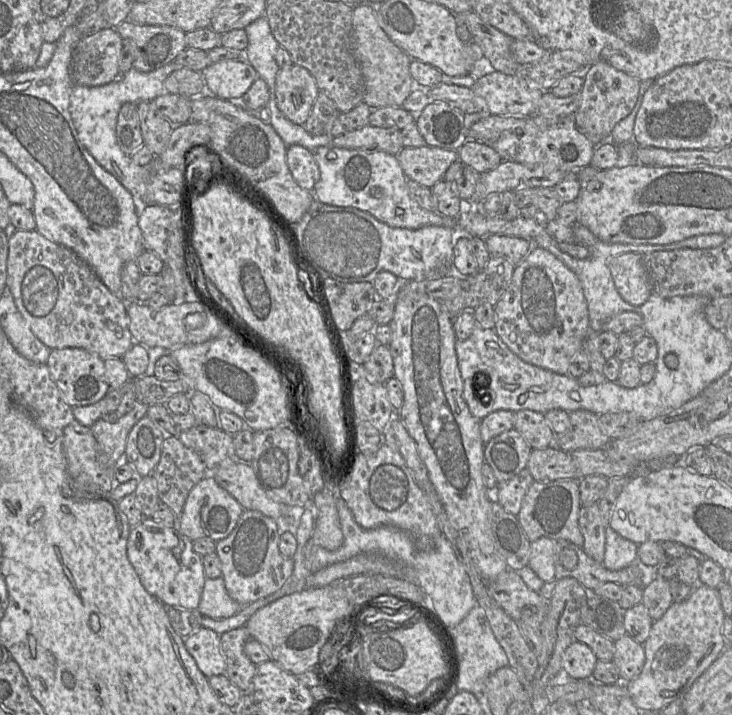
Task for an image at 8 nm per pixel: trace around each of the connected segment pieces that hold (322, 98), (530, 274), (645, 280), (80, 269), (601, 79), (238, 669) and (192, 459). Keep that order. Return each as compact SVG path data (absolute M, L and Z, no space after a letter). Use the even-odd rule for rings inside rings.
M320 91L303 126L312 135L331 135L333 124L340 113L334 101Z
M533 246L527 256L515 266L510 283L494 309L494 330L514 354L529 364L558 374L568 374L572 359L584 349L590 321L581 282L561 260L546 249Z
M620 254L611 258L608 266L615 287L626 302L640 306L648 300L652 288L641 254Z
M14 231L9 238L7 283L15 305L33 334L48 348L81 348L103 360L121 358L135 343L129 329L127 303L112 294L75 252L47 240L38 231Z
M606 62L593 64L583 74L584 84L580 91L581 103L574 113L574 123L596 148L597 145L610 139L615 125L626 118L634 108L641 80Z
M245 626L220 635L221 652L226 664L225 675L242 693L251 693L257 666L244 653L248 639L250 634Z
M171 435L163 441L160 461L151 475L160 501L179 518L190 491L207 474L200 455L187 448L178 435Z

